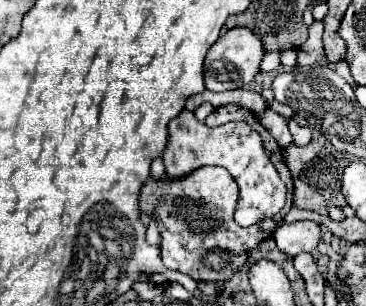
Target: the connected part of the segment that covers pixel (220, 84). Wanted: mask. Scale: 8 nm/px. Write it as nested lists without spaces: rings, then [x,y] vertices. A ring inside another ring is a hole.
[[[248,28],[226,30],[206,54],[206,60],[204,60],[206,88],[212,92],[224,92],[224,90],[234,90],[234,88],[246,86],[260,72],[258,66],[260,66],[262,56],[264,56],[262,42],[258,40],[258,36],[254,36],[254,32],[250,32]]]

